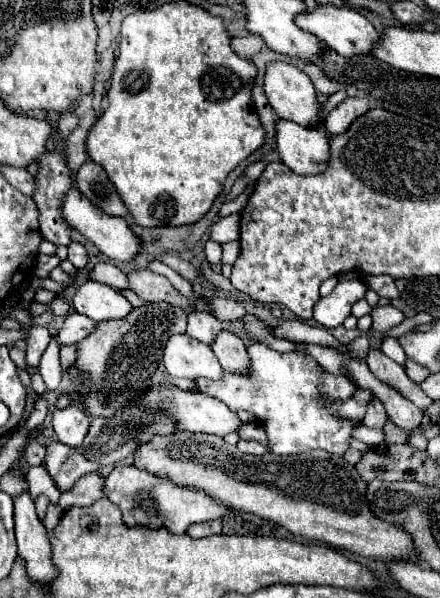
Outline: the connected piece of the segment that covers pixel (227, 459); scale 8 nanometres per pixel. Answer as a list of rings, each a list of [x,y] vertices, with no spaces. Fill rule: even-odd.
[[[173,432],[169,436],[155,436],[151,442],[141,444],[133,454],[133,466],[175,480],[175,484],[187,484],[187,488],[199,488],[207,496],[219,500],[237,512],[251,512],[261,518],[283,524],[293,534],[309,540],[331,544],[359,556],[397,560],[411,558],[411,538],[397,526],[377,520],[367,502],[367,482],[355,472],[355,466],[347,464],[341,456],[311,450],[295,456],[247,456],[237,446],[227,444],[221,436]]]

